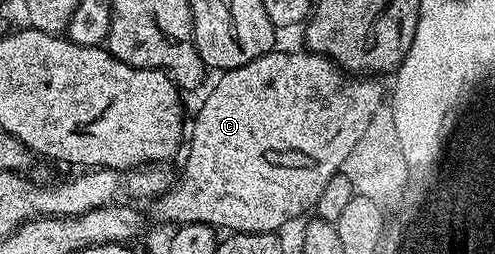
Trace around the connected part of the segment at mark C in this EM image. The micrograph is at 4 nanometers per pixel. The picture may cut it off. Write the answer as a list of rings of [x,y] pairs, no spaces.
[[[276,48],[270,54],[261,56],[257,60],[249,60],[249,64],[241,64],[241,68],[224,70],[218,75],[215,87],[203,98],[199,111],[195,114],[195,123],[189,126],[189,141],[185,146],[187,159],[183,162],[183,175],[178,175],[177,181],[165,191],[160,198],[150,203],[151,214],[159,222],[171,222],[170,224],[182,224],[185,222],[200,222],[215,227],[219,232],[279,232],[286,222],[302,216],[306,210],[314,207],[315,201],[325,192],[325,184],[333,180],[335,174],[344,169],[349,154],[356,147],[357,142],[369,127],[374,114],[382,108],[385,99],[385,89],[379,80],[372,80],[367,76],[352,76],[345,70],[340,70],[335,63],[331,62],[322,54],[286,54],[282,48]]]

